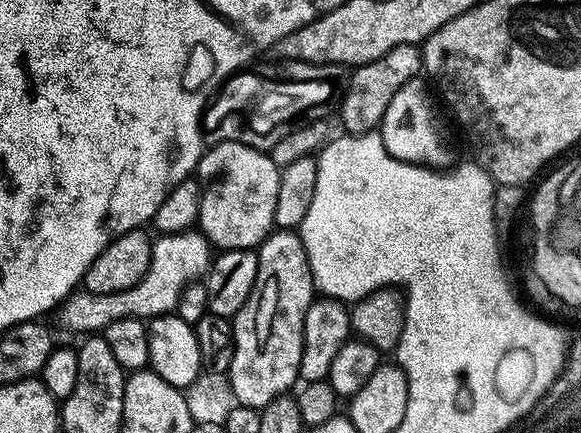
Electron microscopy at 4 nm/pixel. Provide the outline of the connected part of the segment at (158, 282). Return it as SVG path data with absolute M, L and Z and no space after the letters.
M196 229L182 231L181 234L161 234L154 241L151 252L151 264L149 271L131 288L127 288L118 294L92 294L87 289L81 288L69 295L60 307L61 322L69 330L89 330L85 332L104 332L108 326L115 324L115 320L124 318L139 318L148 320L157 318L160 314L172 314L177 309L177 302L181 298L186 287L194 285L198 280L204 279L209 273L211 265L211 243L204 234Z

